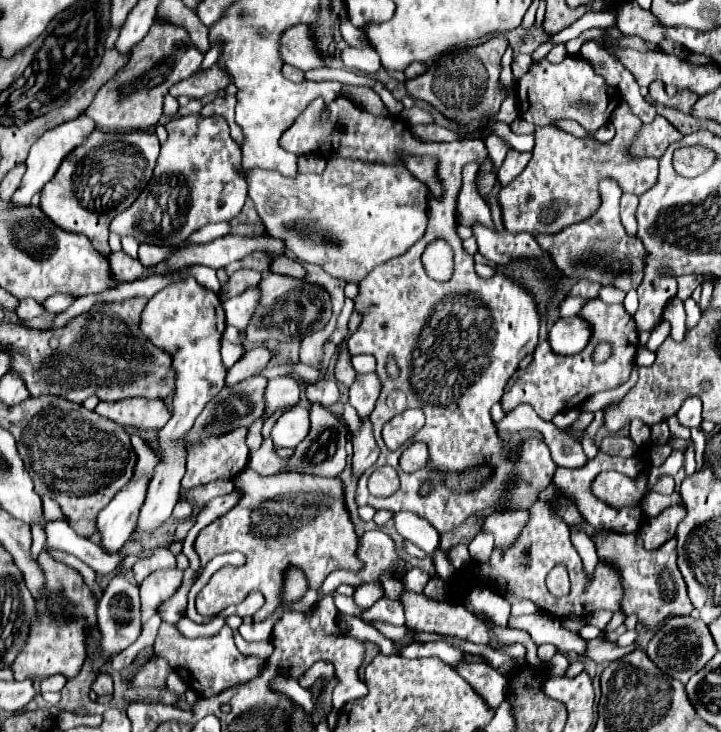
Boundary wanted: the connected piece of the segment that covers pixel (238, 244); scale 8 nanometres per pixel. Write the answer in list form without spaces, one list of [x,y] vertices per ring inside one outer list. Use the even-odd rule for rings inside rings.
[[[260,230],[258,234],[228,234],[224,238],[218,238],[210,244],[204,246],[188,246],[182,252],[174,254],[168,260],[170,270],[182,268],[182,266],[192,266],[192,264],[202,264],[210,268],[222,268],[228,266],[234,260],[240,260],[254,250],[270,250],[274,254],[284,254],[286,244],[280,238],[270,236],[266,230]]]

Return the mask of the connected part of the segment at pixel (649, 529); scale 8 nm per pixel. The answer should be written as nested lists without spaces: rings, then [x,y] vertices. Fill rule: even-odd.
[[[672,504],[666,510],[662,510],[654,518],[646,518],[646,522],[640,528],[640,534],[644,538],[646,550],[660,548],[670,536],[674,536],[678,522],[686,516],[686,504]]]

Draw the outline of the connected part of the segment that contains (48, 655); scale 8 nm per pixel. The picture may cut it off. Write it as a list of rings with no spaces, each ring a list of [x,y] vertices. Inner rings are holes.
[[[46,550],[40,552],[38,562],[46,572],[46,600],[36,600],[40,624],[30,630],[26,650],[22,650],[18,660],[14,660],[12,672],[16,680],[26,680],[28,676],[46,678],[52,674],[62,674],[70,680],[80,672],[84,664],[86,640],[82,640],[82,632],[86,624],[96,626],[96,598],[78,570],[54,560]]]

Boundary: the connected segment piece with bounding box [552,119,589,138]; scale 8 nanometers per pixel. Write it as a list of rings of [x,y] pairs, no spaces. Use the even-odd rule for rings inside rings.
[[[554,120],[554,124],[552,126],[560,128],[566,132],[571,133],[576,137],[587,137],[589,136],[589,132],[587,132],[583,127],[581,127],[576,121],[573,120]]]

